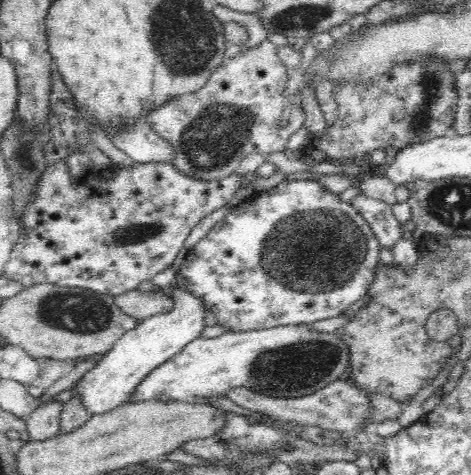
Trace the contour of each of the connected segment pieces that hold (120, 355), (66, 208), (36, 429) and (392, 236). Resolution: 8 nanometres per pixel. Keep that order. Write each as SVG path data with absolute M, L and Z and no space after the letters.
M175 286L170 297L173 300L172 311L142 319L142 323L125 332L97 365L78 380L76 395L81 399L86 411L93 415L102 414L128 403L130 395L149 372L168 362L188 343L202 336L202 330L206 328L204 301L194 293Z
M66 160L47 164L37 182L36 198L26 205L19 218L21 226L16 228L17 242L2 277L26 287L40 283L77 286L114 297L138 289L142 282L173 266L188 234L202 218L228 205L240 188L254 187L258 178L269 178L278 170L266 161L251 174L251 180L246 184L246 176L238 174L216 181L202 181L184 176L171 163L148 162L136 163L131 169L117 167L106 177L91 170L79 184L74 184Z
M58 401L48 402L43 407L34 409L25 420L29 438L41 441L56 436L60 431L62 409L63 404Z
M358 194L356 198L352 198L350 204L366 219L381 247L391 250L393 244L399 238L402 238L404 225L394 217L391 206L386 202L368 198L364 194Z

